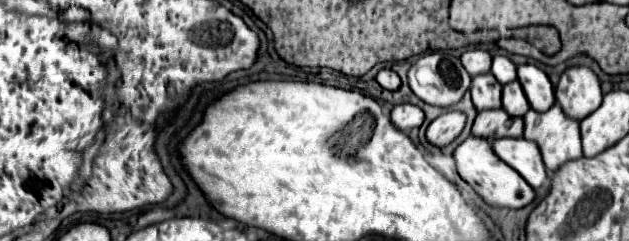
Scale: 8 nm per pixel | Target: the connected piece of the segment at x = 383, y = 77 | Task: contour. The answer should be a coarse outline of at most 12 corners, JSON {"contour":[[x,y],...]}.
{"contour":[[381,70],[377,80],[385,90],[401,86],[399,76],[393,70]]}

